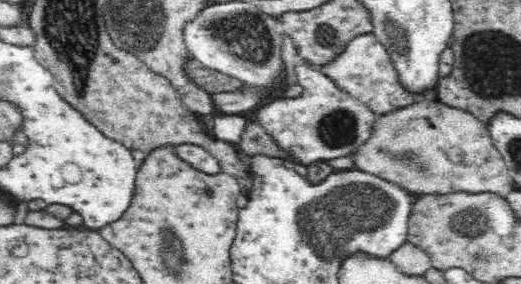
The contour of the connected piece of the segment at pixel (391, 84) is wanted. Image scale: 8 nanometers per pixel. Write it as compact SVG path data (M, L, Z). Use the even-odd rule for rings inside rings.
M373 33L358 35L351 39L346 49L336 58L329 59L328 62L304 61L306 67L314 68L319 75L326 76L326 79L330 80L340 91L356 101L364 103L375 114L388 114L414 103L414 98L408 97L396 86L395 70L391 65L390 54Z

